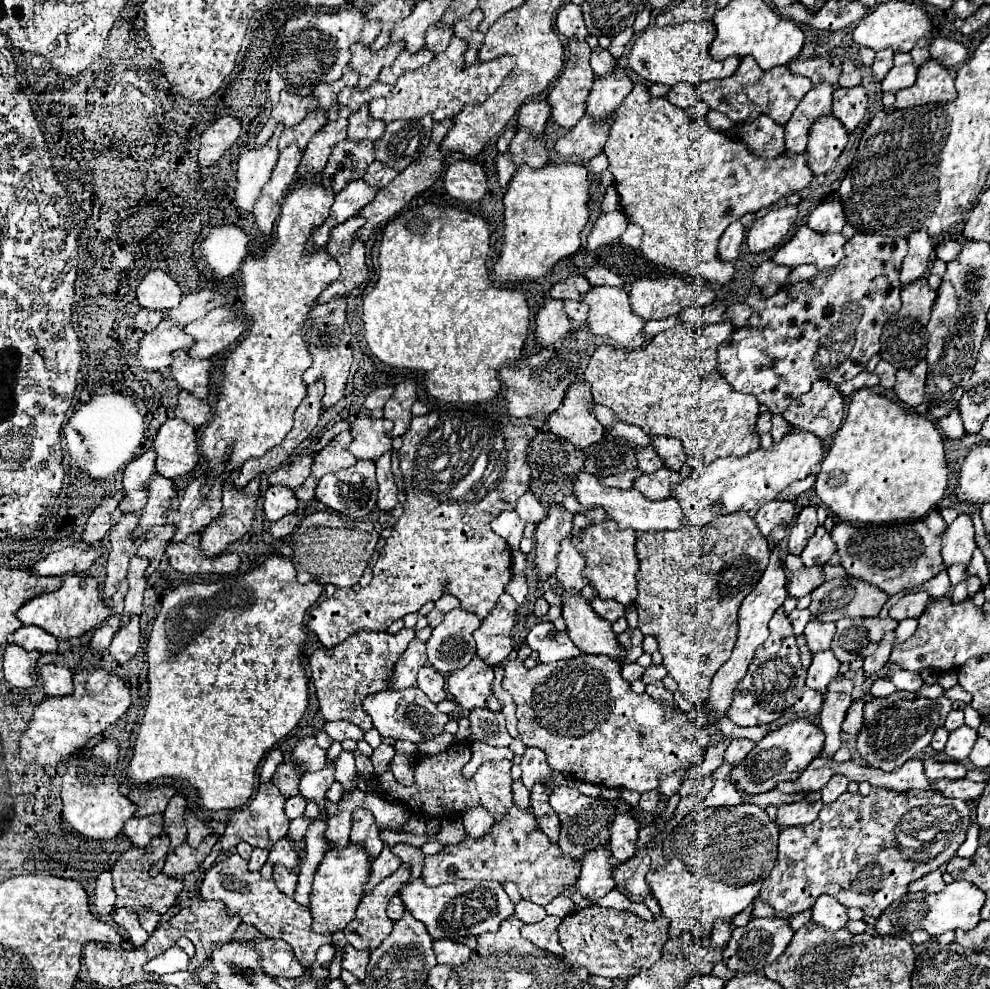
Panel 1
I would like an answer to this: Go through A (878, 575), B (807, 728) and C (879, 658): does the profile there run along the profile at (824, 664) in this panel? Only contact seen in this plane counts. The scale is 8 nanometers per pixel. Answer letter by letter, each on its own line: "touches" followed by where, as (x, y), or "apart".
A: apart
B: apart
C: apart

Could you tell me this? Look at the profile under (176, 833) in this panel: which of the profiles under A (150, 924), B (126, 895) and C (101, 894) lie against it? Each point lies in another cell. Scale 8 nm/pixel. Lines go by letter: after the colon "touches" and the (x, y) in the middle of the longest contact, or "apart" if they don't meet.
A: apart
B: touches (168, 839)
C: apart

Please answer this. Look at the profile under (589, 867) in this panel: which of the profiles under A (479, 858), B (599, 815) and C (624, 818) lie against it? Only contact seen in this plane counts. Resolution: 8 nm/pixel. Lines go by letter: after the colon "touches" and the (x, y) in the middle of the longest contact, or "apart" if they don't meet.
A: touches (578, 874)
B: touches (592, 850)
C: touches (611, 854)

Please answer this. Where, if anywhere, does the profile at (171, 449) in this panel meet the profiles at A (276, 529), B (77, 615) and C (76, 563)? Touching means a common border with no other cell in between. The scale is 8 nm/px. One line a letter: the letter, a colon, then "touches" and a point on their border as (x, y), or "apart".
A: apart
B: apart
C: apart

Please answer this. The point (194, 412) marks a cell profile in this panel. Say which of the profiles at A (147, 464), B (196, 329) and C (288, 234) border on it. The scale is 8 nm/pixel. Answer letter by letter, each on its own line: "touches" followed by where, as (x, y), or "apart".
A: apart
B: apart
C: touches (207, 421)

